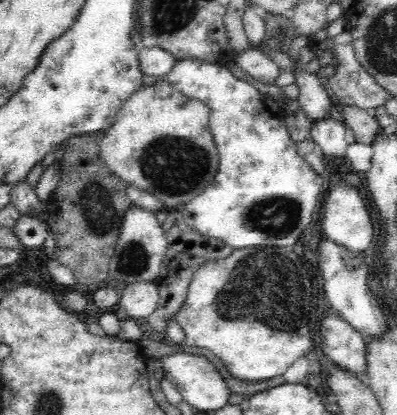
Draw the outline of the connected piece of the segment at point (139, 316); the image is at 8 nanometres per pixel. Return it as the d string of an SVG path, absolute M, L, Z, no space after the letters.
M154 281L130 282L124 284L124 288L120 290L121 300L118 302L120 306L126 309L127 316L142 323L142 321L150 314L153 314L159 304L159 290Z

